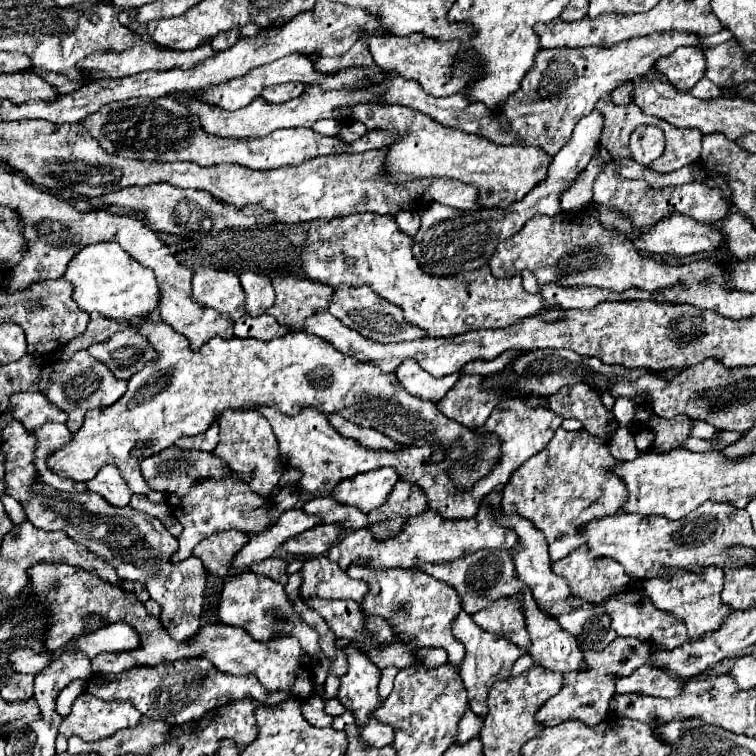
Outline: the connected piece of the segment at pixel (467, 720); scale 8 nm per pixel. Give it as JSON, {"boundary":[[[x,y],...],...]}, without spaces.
{"boundary":[[[468,709],[468,711],[464,713],[464,717],[462,717],[462,721],[460,721],[460,727],[458,727],[458,743],[466,743],[468,739],[478,737],[482,725],[484,725],[484,719],[482,719],[482,717],[476,717],[476,715]]]}

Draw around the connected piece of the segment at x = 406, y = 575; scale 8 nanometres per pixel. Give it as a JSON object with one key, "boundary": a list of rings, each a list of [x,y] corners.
{"boundary":[[[352,563],[346,573],[354,579],[364,579],[370,587],[368,595],[362,601],[362,609],[366,615],[380,615],[388,619],[388,623],[396,623],[404,635],[412,635],[420,647],[442,647],[448,653],[450,665],[460,665],[460,659],[464,657],[464,647],[460,641],[452,635],[452,621],[458,617],[462,603],[460,595],[448,587],[446,583],[440,583],[438,579],[432,579],[424,571],[412,571],[402,567],[392,569],[370,569],[364,565]]]}

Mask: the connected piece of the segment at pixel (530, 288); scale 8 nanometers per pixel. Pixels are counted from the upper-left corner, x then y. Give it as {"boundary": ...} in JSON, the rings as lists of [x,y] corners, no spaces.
{"boundary":[[[524,269],[522,273],[522,285],[528,293],[538,293],[544,299],[544,307],[560,307],[560,309],[588,309],[604,301],[626,301],[626,299],[656,299],[656,295],[650,295],[642,289],[626,289],[624,293],[606,291],[600,287],[564,287],[558,283],[544,283],[540,285],[536,277]]]}

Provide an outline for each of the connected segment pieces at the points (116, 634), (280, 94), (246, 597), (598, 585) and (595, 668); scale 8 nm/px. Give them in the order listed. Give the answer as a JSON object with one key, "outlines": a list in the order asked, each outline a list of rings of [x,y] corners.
{"outlines":[[[[112,623],[96,629],[88,635],[80,635],[68,643],[74,651],[80,651],[88,659],[94,659],[102,651],[128,651],[138,647],[138,635],[128,623]]],[[[282,83],[282,85],[276,85],[276,87],[268,87],[262,93],[262,99],[266,103],[284,103],[290,97],[302,95],[302,91],[304,91],[304,85],[302,83]]],[[[242,573],[242,575],[230,577],[224,583],[224,589],[222,589],[222,595],[220,595],[218,619],[220,619],[220,623],[242,627],[256,641],[268,641],[268,639],[272,639],[276,635],[296,637],[300,641],[300,647],[304,649],[304,653],[318,659],[318,667],[314,667],[314,671],[312,671],[314,689],[320,689],[330,673],[336,675],[336,677],[342,677],[348,671],[348,661],[346,661],[344,647],[336,649],[336,659],[330,663],[330,659],[326,659],[324,653],[322,653],[318,631],[298,617],[298,613],[294,611],[292,601],[288,599],[288,595],[284,591],[284,587],[280,583],[268,579],[268,577],[252,575],[252,573]]],[[[582,545],[576,551],[572,551],[570,555],[566,555],[562,561],[552,563],[552,571],[566,579],[566,583],[570,585],[570,589],[576,597],[582,597],[590,603],[602,603],[608,597],[622,593],[630,587],[630,579],[628,579],[628,575],[624,575],[624,567],[620,567],[620,563],[606,559],[606,557],[592,557],[588,553],[588,545]]],[[[618,637],[614,643],[610,643],[602,651],[584,651],[584,663],[586,669],[576,669],[564,673],[562,679],[562,689],[540,707],[536,713],[536,721],[544,727],[554,727],[558,723],[578,719],[588,727],[596,727],[608,717],[608,705],[610,699],[616,693],[616,679],[626,677],[638,667],[642,667],[648,657],[650,657],[652,647],[646,643],[640,643],[638,639],[628,639],[628,637]]]]}

